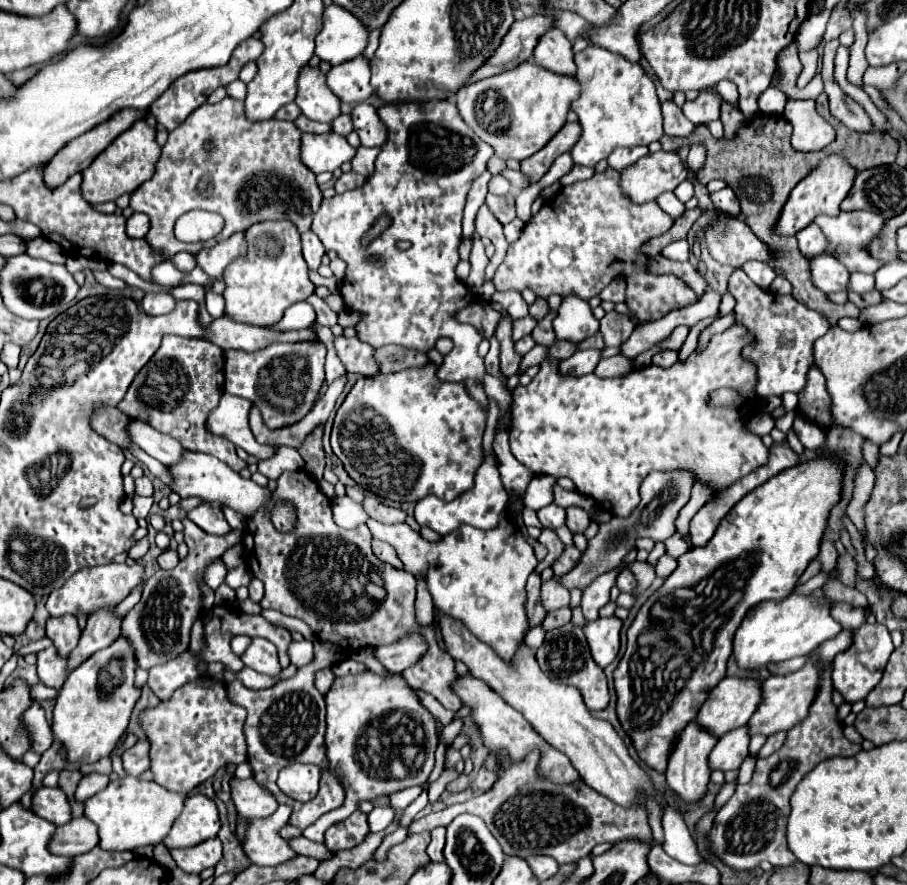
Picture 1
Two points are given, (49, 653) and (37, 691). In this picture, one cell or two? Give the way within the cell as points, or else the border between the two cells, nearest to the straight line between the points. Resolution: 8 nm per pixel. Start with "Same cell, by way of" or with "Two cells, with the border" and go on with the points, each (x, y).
Two cells, with the border (39, 681), (42, 682), (42, 684), (45, 684), (46, 686), (49, 686), (50, 688), (56, 689), (58, 691)

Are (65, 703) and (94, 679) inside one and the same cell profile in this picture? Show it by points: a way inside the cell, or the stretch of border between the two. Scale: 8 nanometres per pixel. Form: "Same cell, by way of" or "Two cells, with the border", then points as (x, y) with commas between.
Same cell, by way of (76, 689)

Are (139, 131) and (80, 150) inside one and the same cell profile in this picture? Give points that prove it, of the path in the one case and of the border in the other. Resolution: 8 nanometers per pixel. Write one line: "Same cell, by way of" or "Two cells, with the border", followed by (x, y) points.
Two cells, with the border (81, 173), (84, 168), (87, 168), (94, 162), (96, 156), (104, 152), (136, 120), (145, 119)

